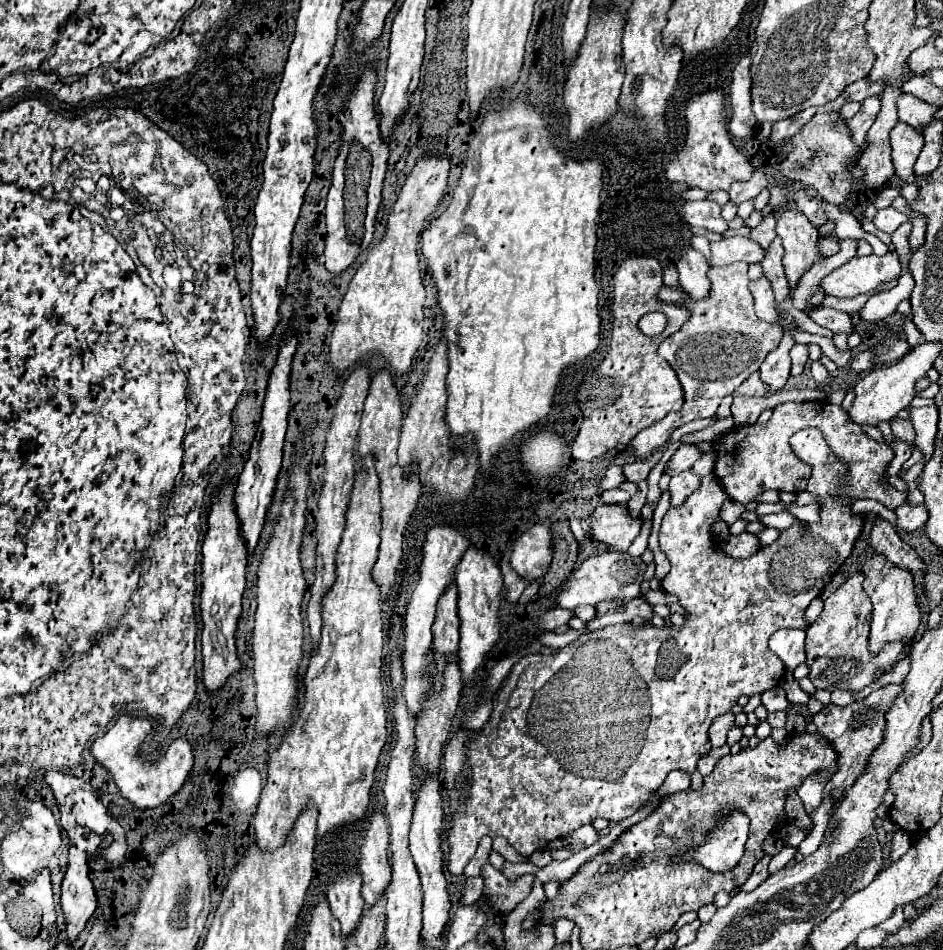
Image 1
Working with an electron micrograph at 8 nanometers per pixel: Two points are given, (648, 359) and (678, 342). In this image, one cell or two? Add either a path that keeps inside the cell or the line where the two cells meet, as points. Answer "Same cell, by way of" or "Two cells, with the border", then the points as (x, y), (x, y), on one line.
Two cells, with the border (685, 402), (683, 386), (675, 370), (657, 353), (658, 346), (667, 337), (679, 331), (691, 318), (691, 312), (688, 312), (684, 304)

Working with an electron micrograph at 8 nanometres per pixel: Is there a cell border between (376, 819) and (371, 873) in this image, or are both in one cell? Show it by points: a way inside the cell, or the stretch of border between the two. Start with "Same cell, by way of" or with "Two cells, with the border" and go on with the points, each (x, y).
Same cell, by way of (372, 846)

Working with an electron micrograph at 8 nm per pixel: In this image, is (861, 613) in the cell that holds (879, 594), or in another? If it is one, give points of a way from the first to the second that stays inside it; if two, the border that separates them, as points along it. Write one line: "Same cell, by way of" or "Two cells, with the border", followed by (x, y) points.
Two cells, with the border (861, 573), (863, 576), (862, 588), (869, 596), (873, 606), (868, 650), (871, 650), (872, 654), (878, 654), (888, 642), (911, 642)

